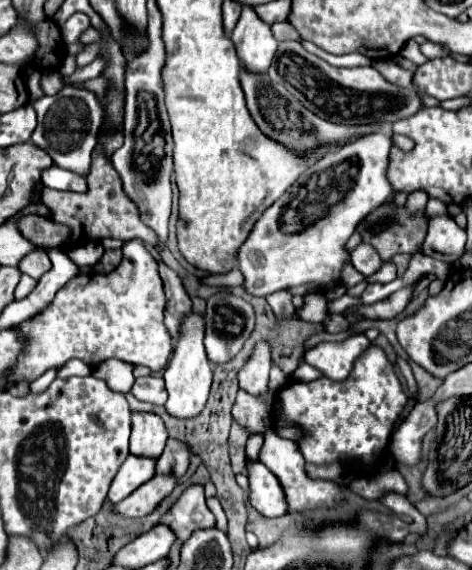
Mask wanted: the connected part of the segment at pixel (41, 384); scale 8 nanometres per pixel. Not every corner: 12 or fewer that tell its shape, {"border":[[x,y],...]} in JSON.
{"border":[[45,371],[29,385],[31,393],[43,393],[57,371]]}

